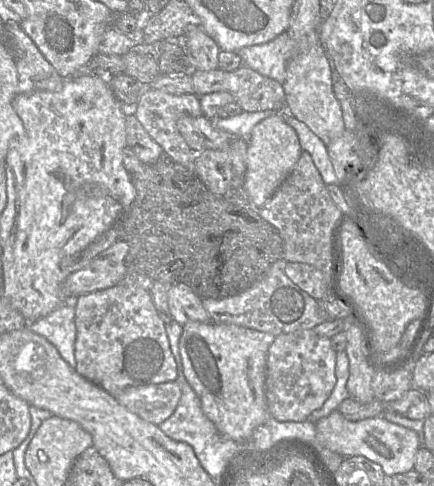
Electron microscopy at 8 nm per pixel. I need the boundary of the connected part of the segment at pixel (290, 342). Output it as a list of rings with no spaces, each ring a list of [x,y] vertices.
[[[313,329],[280,334],[268,350],[266,376],[266,402],[270,416],[278,421],[306,421],[309,415],[320,409],[331,394],[335,384],[336,351],[331,338],[317,335]]]

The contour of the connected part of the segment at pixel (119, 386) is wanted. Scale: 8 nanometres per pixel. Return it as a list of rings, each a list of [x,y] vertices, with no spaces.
[[[119,283],[67,300],[75,300],[75,371],[79,375],[112,396],[131,386],[176,381],[177,364],[170,348],[166,324],[160,319],[148,290],[138,285]]]

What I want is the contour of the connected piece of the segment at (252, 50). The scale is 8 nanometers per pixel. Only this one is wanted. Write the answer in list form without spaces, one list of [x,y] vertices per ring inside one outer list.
[[[285,31],[267,43],[243,47],[234,52],[242,58],[243,65],[283,84],[287,63],[297,54],[297,42]]]

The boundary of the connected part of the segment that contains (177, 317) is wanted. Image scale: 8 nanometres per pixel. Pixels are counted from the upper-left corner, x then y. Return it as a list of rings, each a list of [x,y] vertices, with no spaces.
[[[184,284],[170,285],[167,290],[169,312],[173,320],[183,326],[189,321],[211,323],[202,299]]]

